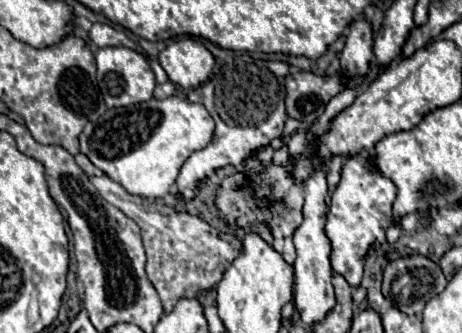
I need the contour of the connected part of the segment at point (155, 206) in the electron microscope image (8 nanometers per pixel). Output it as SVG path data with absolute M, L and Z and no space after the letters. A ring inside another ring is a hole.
M108 176L90 178L90 180L106 202L120 208L128 218L132 218L140 226L144 250L148 256L146 274L164 304L164 314L172 312L172 308L182 298L198 298L200 294L208 294L214 286L218 286L222 274L242 252L242 240L236 234L214 230L208 222L204 222L198 216L178 212L150 198L134 196L126 192L124 186L110 180Z

